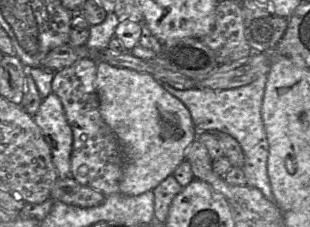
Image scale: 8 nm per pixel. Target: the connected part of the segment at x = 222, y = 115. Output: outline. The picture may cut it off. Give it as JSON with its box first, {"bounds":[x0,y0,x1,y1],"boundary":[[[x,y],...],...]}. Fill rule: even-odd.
{"bounds":[159,74,274,202],"boundary":[[[268,74],[261,75],[248,85],[228,90],[202,89],[200,87],[178,90],[165,82],[159,83],[188,108],[198,132],[219,131],[229,134],[238,141],[244,154],[243,171],[246,185],[259,189],[266,199],[274,202],[267,172],[269,144],[261,114],[267,76]]]}

